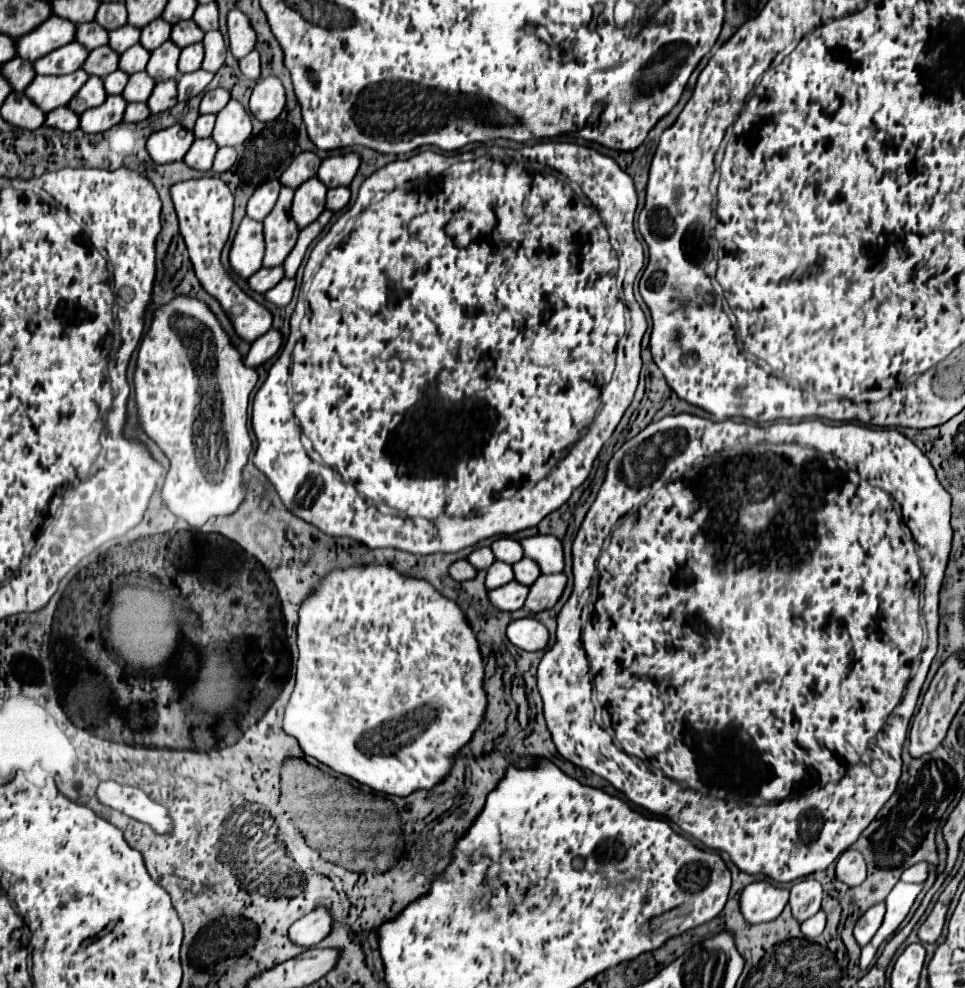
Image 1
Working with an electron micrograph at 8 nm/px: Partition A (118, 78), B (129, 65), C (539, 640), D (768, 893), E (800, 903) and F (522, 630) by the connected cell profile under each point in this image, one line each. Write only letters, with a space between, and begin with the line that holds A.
A
B
C F
D
E

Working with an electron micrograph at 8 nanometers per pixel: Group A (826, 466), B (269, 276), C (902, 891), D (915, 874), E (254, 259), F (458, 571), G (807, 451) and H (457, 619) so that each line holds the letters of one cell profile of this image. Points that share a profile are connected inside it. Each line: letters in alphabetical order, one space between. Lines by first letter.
A G
B
C
D
E
F
H

